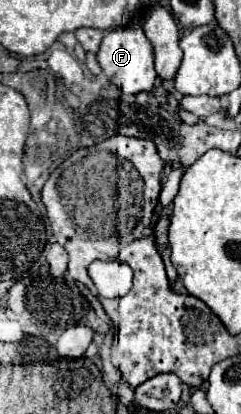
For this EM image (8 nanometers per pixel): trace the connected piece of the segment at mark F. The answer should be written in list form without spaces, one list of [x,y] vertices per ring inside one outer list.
[[[123,27],[123,29],[109,31],[103,37],[101,49],[97,53],[97,61],[103,69],[103,73],[109,77],[109,81],[113,85],[117,85],[127,95],[137,95],[137,93],[143,93],[143,91],[151,91],[153,85],[155,85],[155,79],[157,79],[155,51],[153,51],[153,45],[149,43],[149,39],[145,37],[143,29]]]

